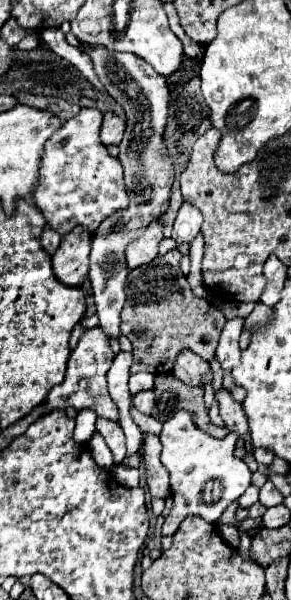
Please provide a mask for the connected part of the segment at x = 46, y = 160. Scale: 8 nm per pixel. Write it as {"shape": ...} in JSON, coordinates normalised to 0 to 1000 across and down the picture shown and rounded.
{"shape":[[[278,180],[278,187],[210,207],[210,217],[189,217],[148,243],[113,337],[162,373],[210,393],[237,390],[258,377],[326,390],[361,363],[443,347],[423,277],[409,263],[375,260],[361,240],[340,233],[347,203],[354,190],[333,180]]]}

